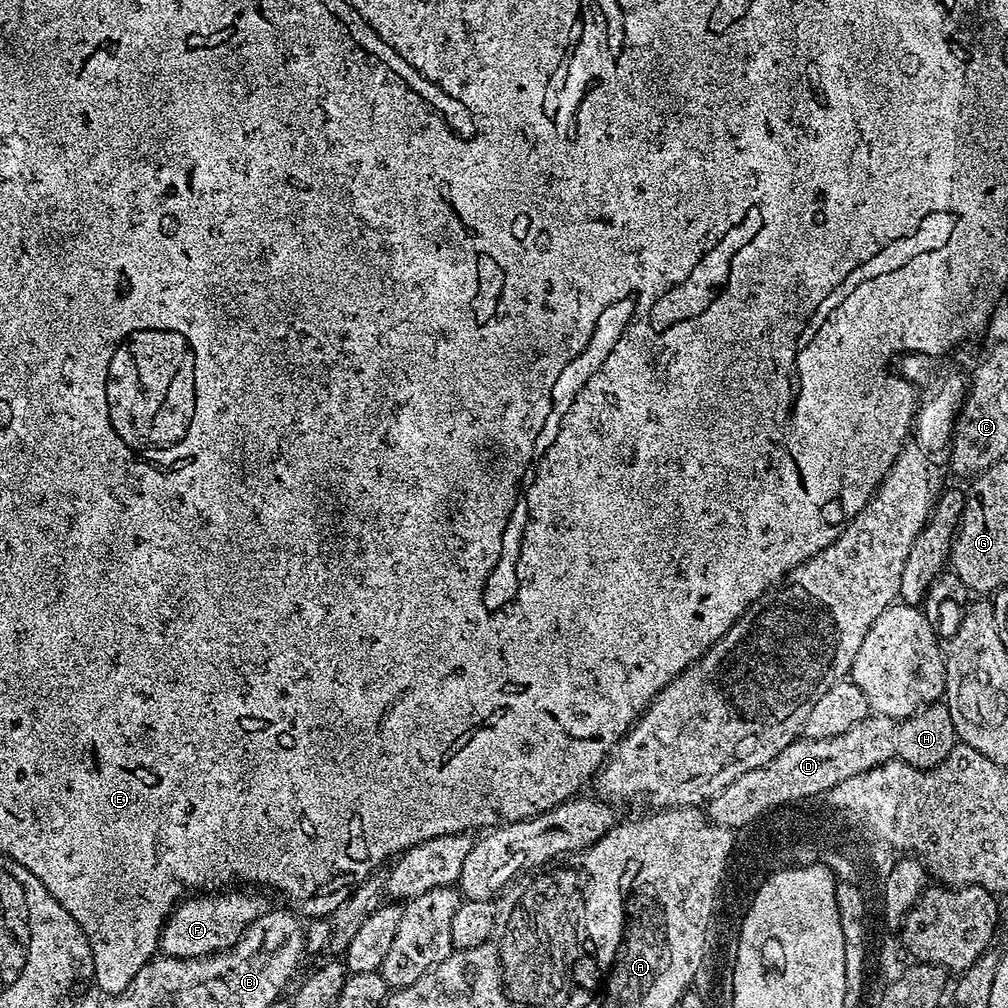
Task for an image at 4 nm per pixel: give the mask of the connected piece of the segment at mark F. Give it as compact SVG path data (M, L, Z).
M220 890L215 894L198 894L182 900L164 922L159 951L166 956L190 960L213 956L237 944L245 930L266 911L262 897L247 896L244 892L247 891Z

